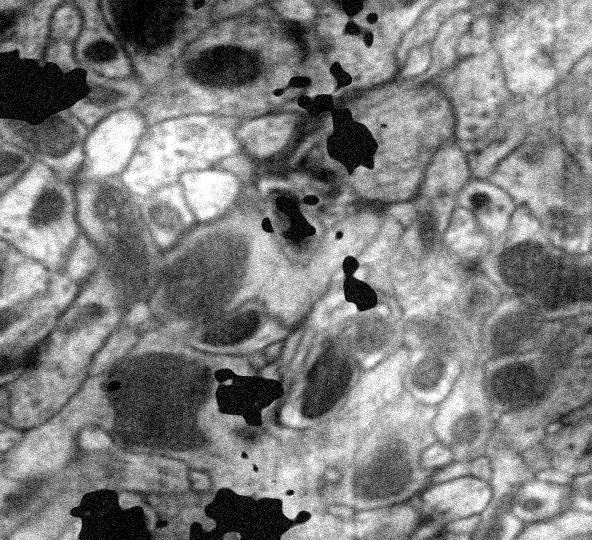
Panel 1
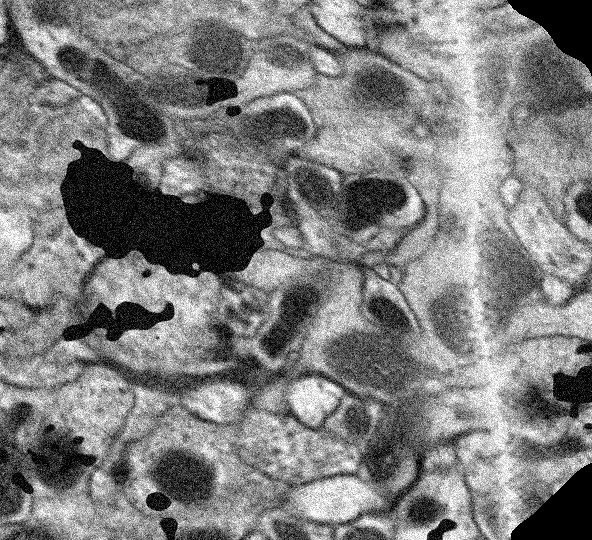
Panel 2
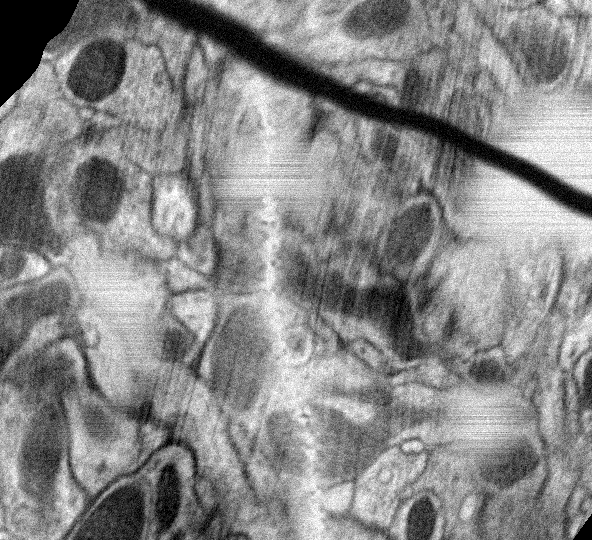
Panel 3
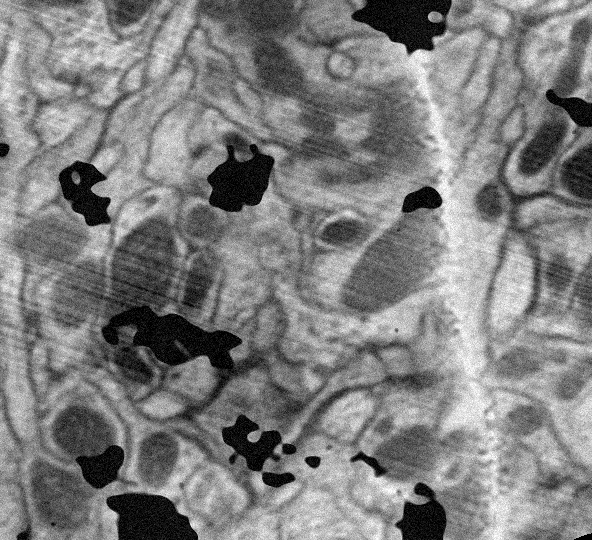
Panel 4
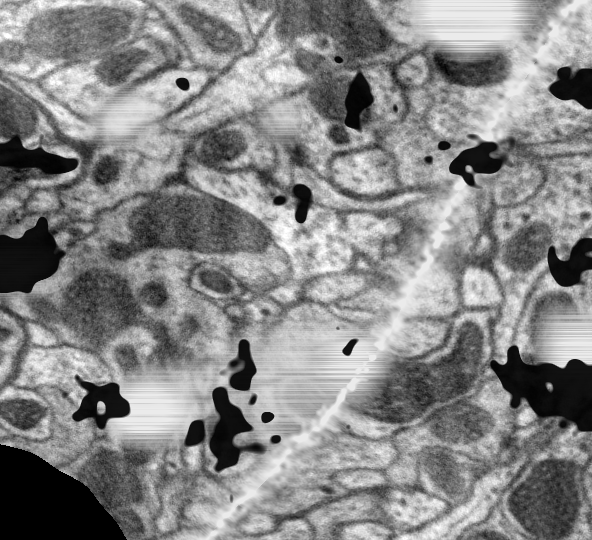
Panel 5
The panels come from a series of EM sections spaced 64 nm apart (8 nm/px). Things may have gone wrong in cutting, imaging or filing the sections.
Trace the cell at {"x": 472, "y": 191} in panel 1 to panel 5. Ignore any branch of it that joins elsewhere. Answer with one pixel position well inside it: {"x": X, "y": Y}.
{"x": 391, "y": 394}

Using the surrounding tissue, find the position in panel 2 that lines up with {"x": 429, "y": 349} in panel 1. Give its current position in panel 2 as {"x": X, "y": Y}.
{"x": 273, "y": 134}

